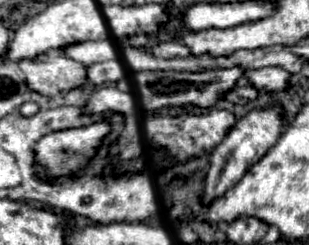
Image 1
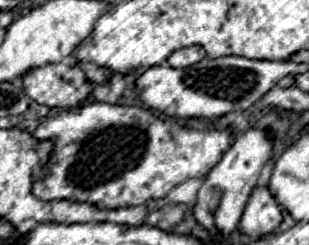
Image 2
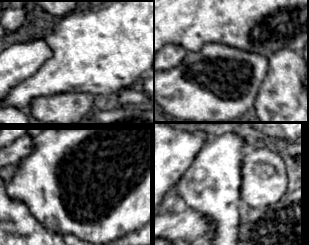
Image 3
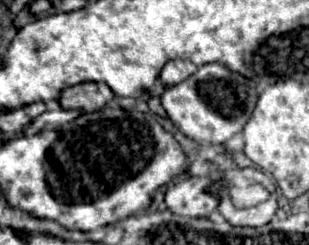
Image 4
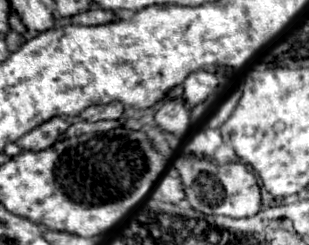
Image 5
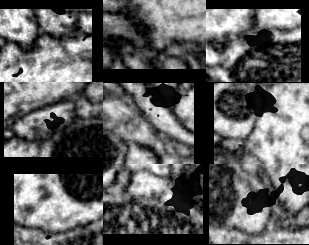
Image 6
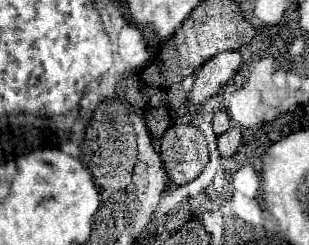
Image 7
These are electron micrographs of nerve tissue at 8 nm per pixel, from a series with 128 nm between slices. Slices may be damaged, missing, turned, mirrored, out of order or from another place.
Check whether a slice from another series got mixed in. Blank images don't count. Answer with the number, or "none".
7

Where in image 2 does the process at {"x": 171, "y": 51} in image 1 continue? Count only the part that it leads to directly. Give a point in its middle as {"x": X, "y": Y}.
{"x": 183, "y": 58}

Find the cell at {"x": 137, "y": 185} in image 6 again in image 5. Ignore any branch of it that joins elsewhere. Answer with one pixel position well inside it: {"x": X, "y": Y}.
{"x": 167, "y": 189}

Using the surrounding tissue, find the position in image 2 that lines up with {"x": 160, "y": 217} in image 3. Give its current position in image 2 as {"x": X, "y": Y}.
{"x": 157, "y": 215}

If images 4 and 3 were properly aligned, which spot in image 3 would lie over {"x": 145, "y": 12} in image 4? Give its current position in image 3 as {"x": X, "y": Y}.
{"x": 123, "y": 22}

